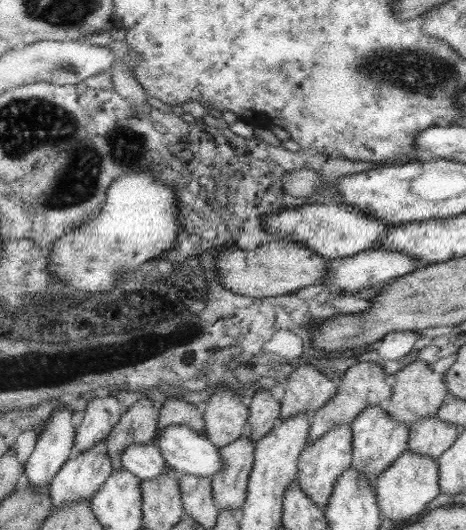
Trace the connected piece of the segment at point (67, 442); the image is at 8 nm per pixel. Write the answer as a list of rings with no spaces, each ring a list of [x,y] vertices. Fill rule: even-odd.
[[[66,407],[56,409],[50,418],[45,422],[38,434],[33,452],[30,454],[27,462],[23,465],[23,480],[28,482],[31,487],[39,489],[46,487],[51,483],[54,475],[62,468],[62,465],[68,460],[74,444],[75,429],[72,425],[72,411]]]

